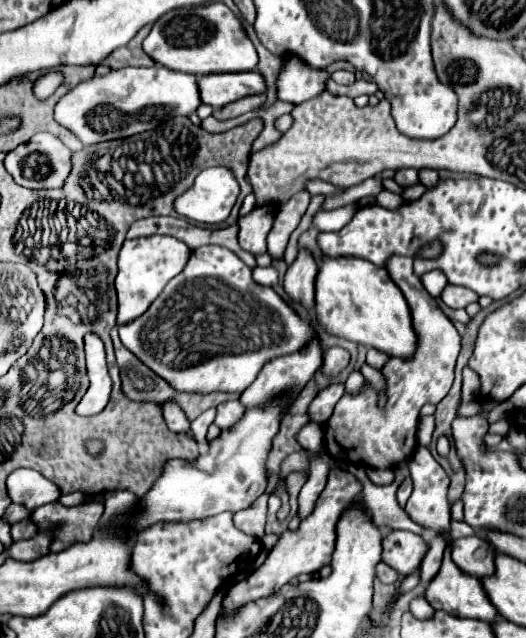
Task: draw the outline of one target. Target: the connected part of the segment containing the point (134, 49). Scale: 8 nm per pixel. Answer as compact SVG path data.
M152 24L150 26L144 26L140 32L138 32L138 36L126 46L126 48L120 48L120 50L116 50L116 52L112 52L106 60L102 60L100 64L102 66L114 66L114 68L124 68L124 66L154 66L156 62L150 58L150 56L146 56L146 52L142 50L142 42L144 42L144 38L148 36L148 30L152 28Z

